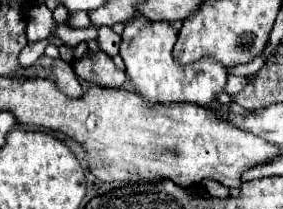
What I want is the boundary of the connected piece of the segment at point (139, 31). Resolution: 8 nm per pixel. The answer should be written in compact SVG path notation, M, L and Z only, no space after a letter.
M146 17L126 23L122 33L120 57L124 59L126 73L134 83L136 93L148 105L170 105L170 103L194 103L202 107L218 107L218 95L226 89L226 69L214 59L202 59L194 67L178 67L172 59L172 47L178 33L170 23L150 23Z

